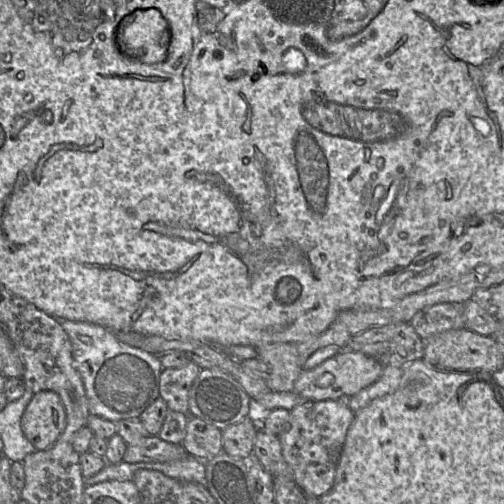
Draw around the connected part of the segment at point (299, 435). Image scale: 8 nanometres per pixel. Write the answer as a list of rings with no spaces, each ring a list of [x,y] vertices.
[[[338,400],[304,401],[289,412],[287,428],[278,436],[282,455],[291,468],[296,485],[305,495],[319,498],[333,486],[342,447],[354,420],[354,412]]]

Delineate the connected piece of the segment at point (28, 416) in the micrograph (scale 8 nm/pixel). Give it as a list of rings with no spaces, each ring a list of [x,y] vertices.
[[[42,390],[27,405],[21,428],[26,438],[39,451],[52,447],[66,427],[66,412],[57,393]]]

